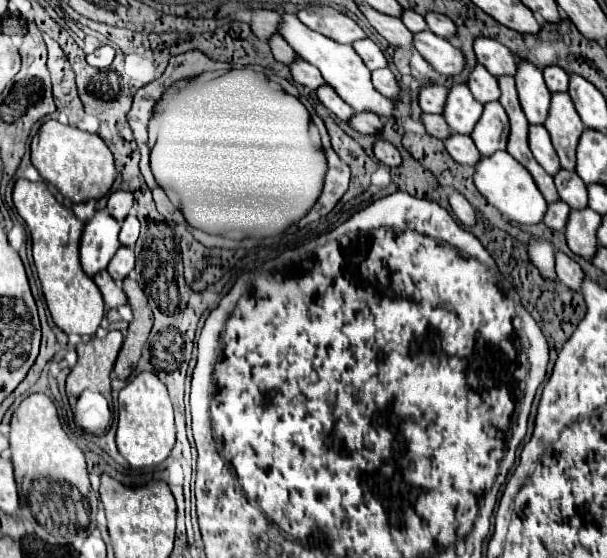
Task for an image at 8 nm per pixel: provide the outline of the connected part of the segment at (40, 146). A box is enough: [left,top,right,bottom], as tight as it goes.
[32,121,116,203]

